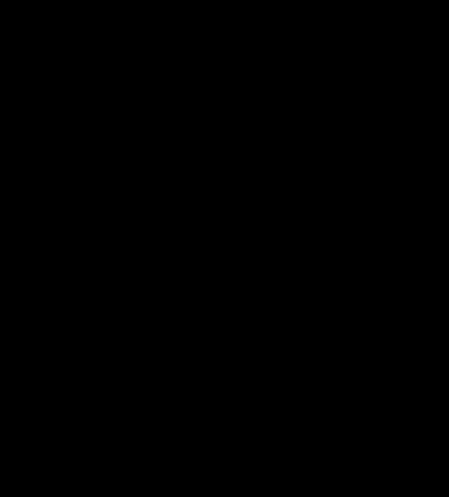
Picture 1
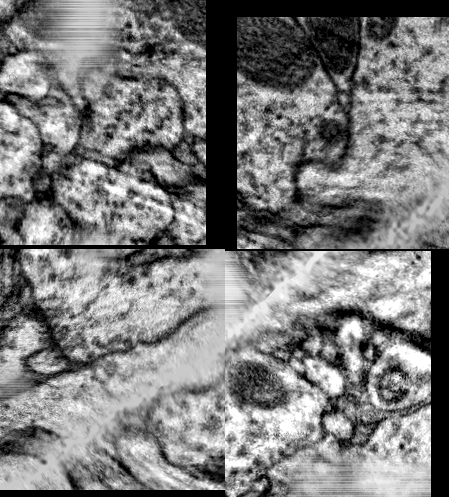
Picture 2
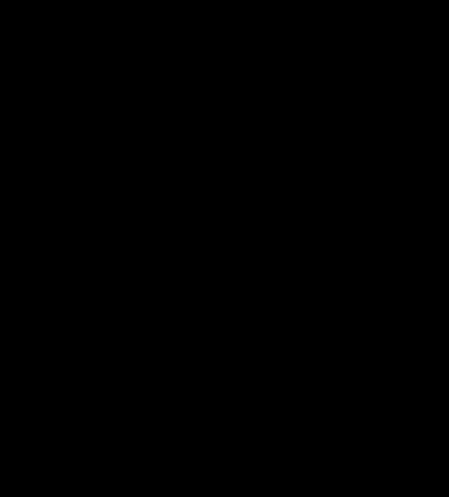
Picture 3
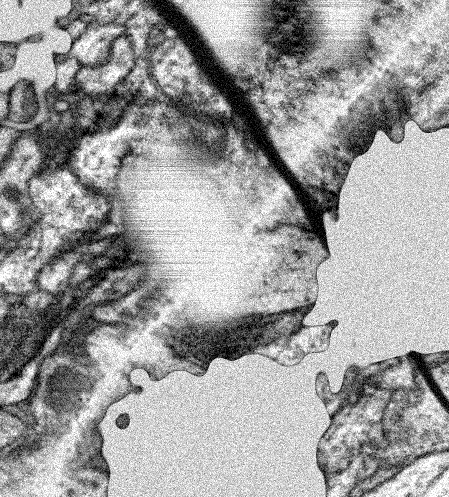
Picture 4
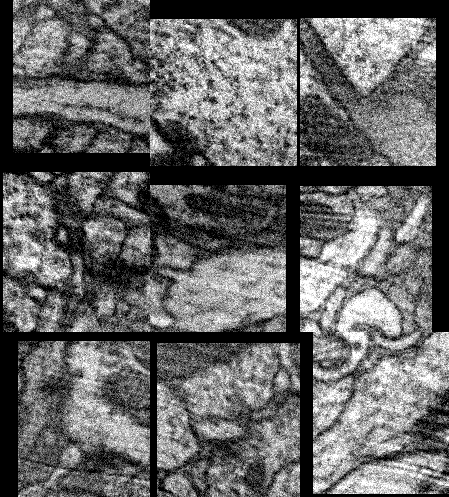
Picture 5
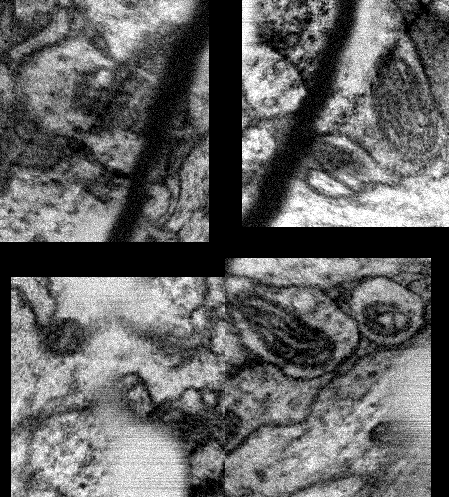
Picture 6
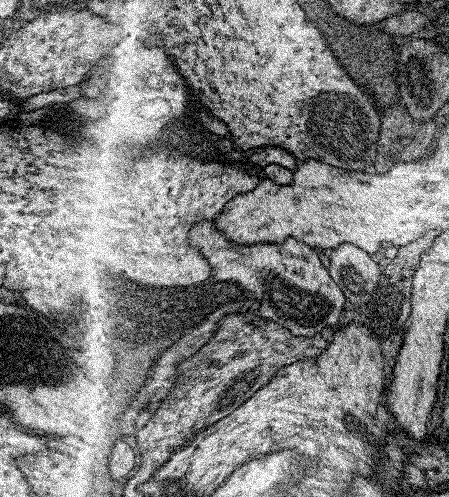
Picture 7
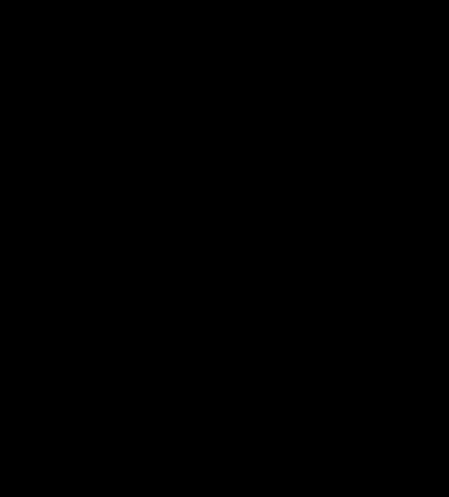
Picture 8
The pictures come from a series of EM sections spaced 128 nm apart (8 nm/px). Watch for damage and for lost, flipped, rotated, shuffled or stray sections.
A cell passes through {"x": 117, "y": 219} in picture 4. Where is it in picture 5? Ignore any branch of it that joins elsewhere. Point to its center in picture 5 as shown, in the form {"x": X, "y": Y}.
{"x": 41, "y": 176}

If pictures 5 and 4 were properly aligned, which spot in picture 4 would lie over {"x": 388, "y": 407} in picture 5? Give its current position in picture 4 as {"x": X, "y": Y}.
{"x": 435, "y": 409}

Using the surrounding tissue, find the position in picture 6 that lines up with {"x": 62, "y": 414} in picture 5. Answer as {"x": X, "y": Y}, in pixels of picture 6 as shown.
{"x": 58, "y": 102}

